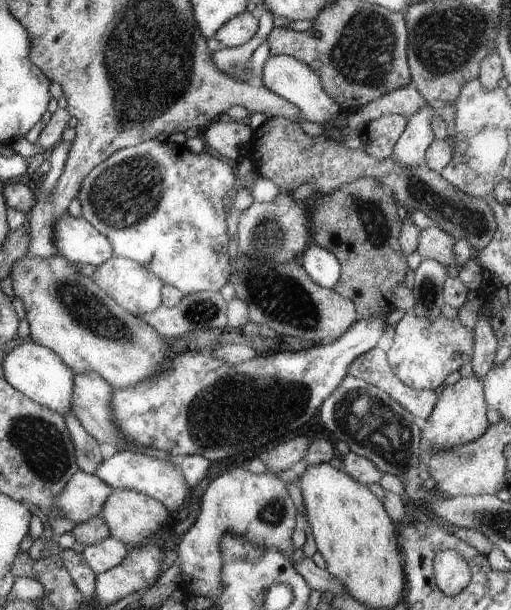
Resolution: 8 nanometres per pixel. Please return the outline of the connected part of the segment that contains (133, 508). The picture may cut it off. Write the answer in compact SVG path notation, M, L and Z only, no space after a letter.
M113 489L112 495L107 499L101 515L112 531L112 538L123 540L124 543L131 544L131 548L136 550L139 544L146 538L163 532L172 522L170 513L164 504L151 496L129 489Z

